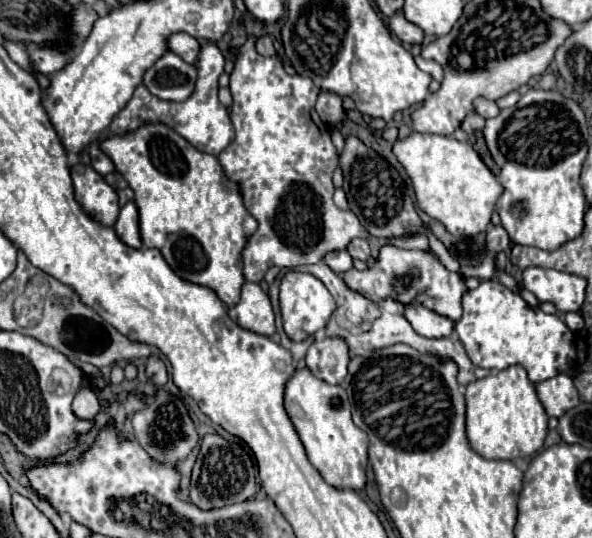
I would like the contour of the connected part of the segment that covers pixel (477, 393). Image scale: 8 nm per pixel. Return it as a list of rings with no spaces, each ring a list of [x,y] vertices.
[[[509,366],[497,374],[489,374],[477,382],[467,384],[465,392],[467,400],[467,438],[471,448],[483,458],[499,458],[499,460],[515,460],[517,456],[533,456],[547,436],[547,414],[537,398],[535,384],[529,382],[523,366]]]

